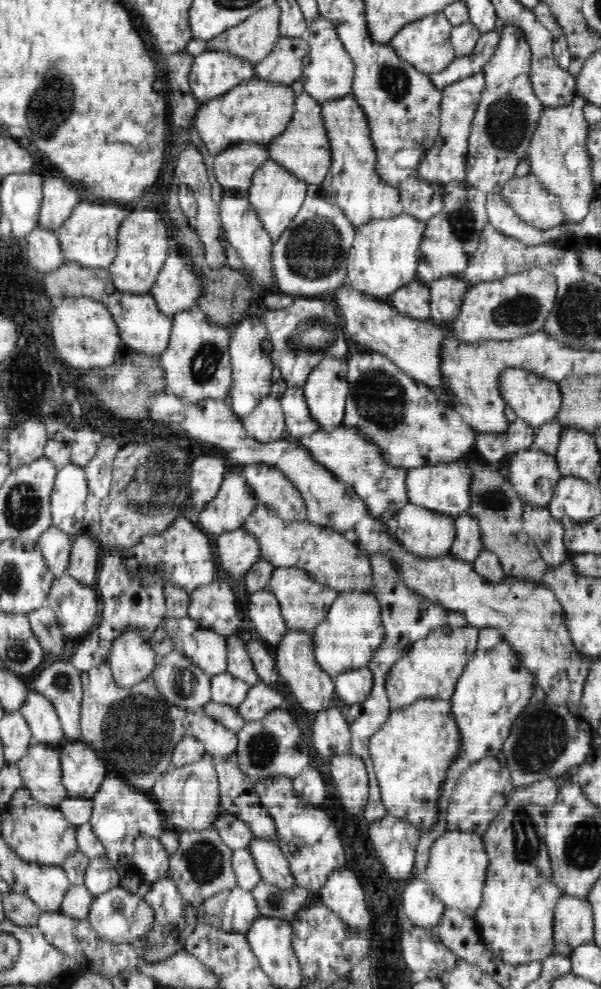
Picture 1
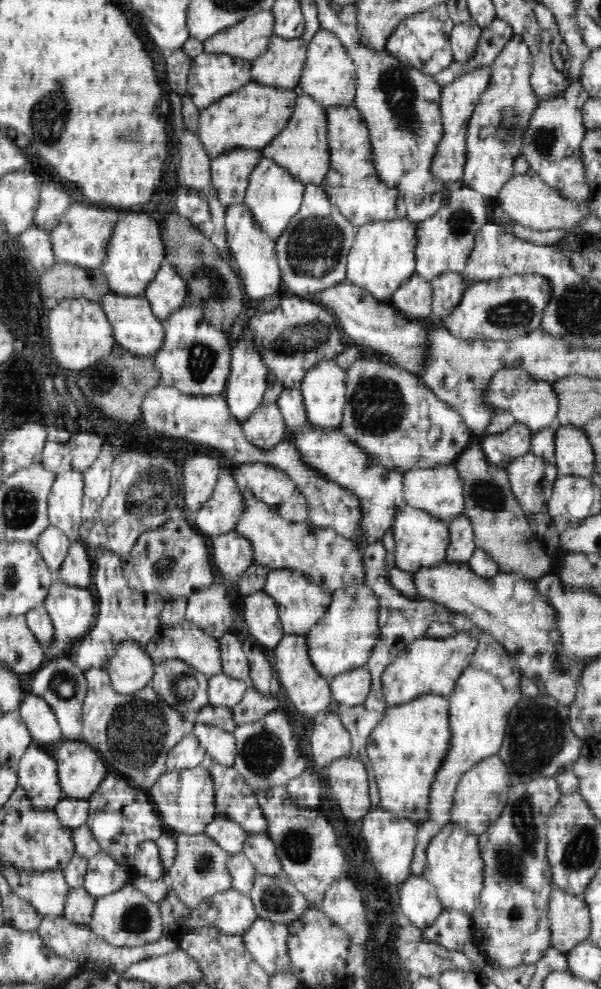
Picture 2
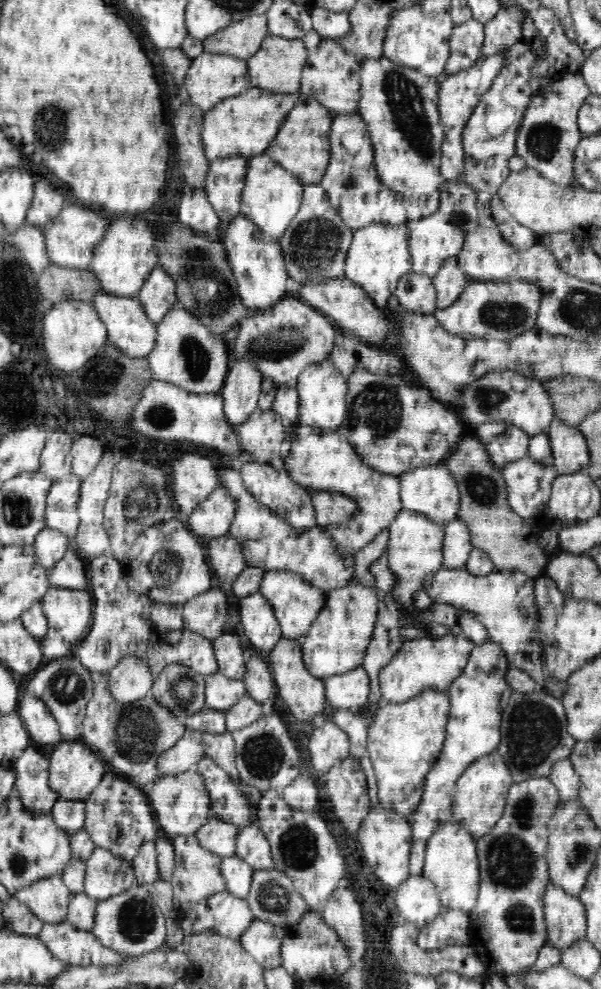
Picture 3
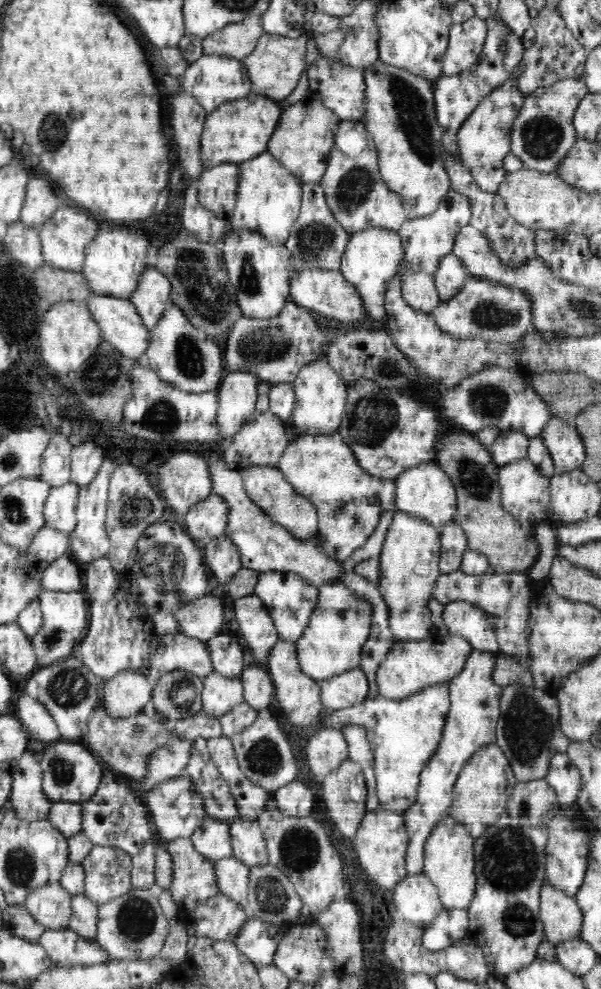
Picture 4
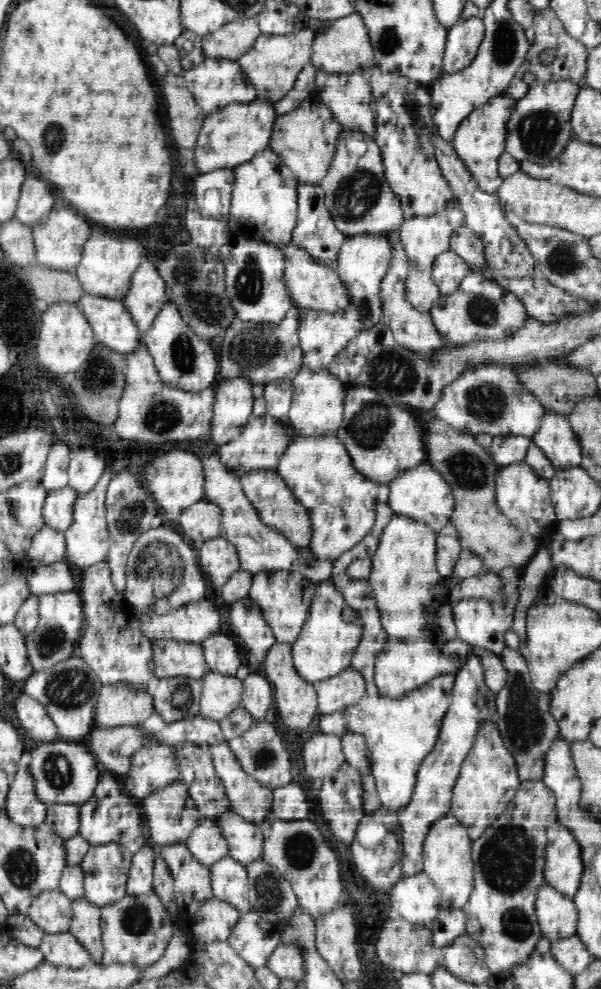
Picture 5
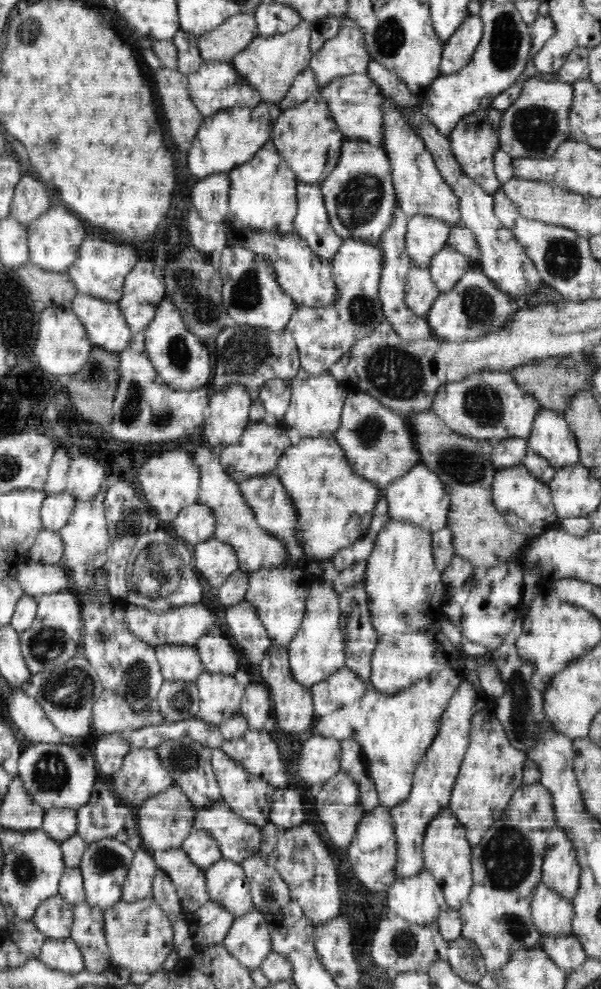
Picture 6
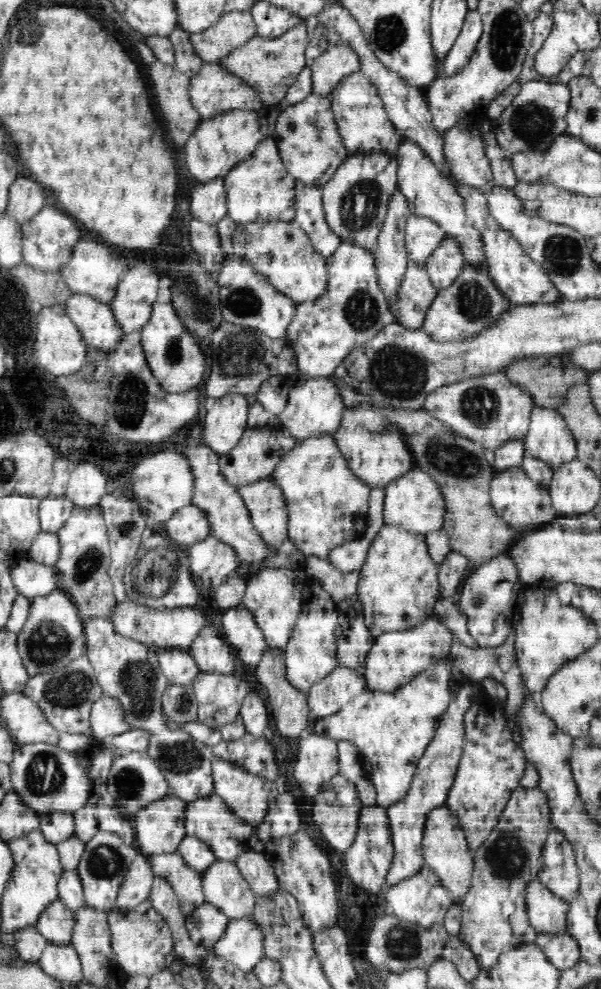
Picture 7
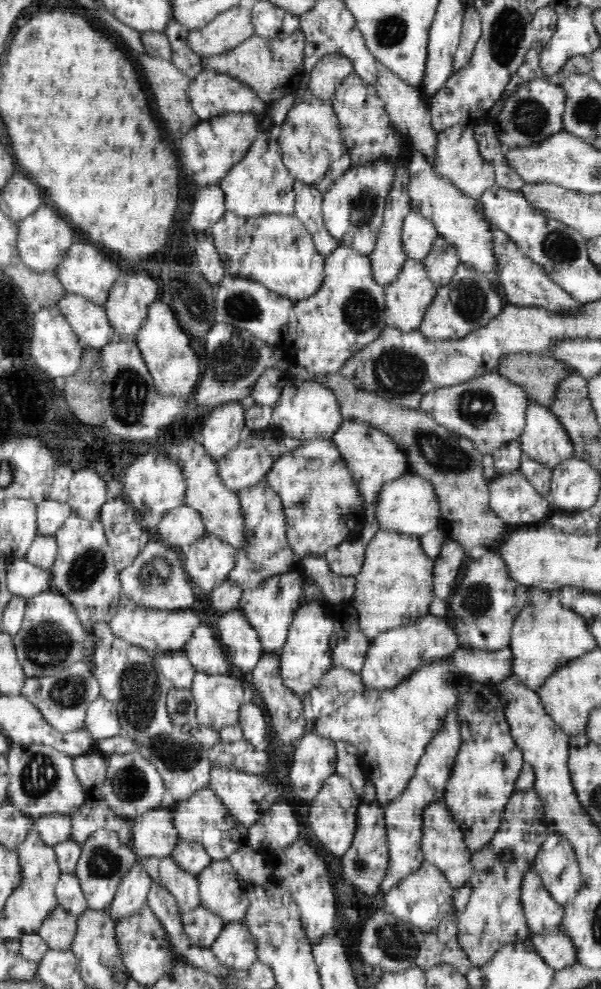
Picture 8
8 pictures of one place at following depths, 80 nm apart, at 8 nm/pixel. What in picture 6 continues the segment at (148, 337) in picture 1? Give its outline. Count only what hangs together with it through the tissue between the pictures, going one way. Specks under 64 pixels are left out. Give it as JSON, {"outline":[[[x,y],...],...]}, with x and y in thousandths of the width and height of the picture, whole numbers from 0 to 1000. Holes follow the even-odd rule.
{"outline":[[[130,296],[115,308],[156,350],[190,356],[213,352],[221,335],[193,305],[168,304],[153,298]]]}

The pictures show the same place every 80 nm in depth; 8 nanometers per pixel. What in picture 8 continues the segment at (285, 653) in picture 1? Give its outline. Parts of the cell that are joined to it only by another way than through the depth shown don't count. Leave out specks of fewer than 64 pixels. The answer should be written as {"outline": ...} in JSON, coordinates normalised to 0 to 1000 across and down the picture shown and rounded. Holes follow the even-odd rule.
{"outline":[[[463,658],[456,660],[443,659],[433,669],[429,669],[429,673],[419,677],[419,690],[429,696],[429,700],[436,702],[439,712],[446,714],[443,720],[446,720],[444,724],[449,724],[448,732],[453,733],[453,738],[463,742],[463,746],[469,750],[493,752],[511,741],[511,731],[506,726],[504,717],[506,712],[502,711],[504,704],[489,701],[471,691],[468,687],[466,667]]]}

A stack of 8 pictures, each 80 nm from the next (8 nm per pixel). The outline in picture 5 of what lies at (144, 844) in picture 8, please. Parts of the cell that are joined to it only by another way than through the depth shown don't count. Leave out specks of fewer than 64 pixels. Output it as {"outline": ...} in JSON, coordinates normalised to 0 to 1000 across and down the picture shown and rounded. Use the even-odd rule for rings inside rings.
{"outline":[[[301,788],[283,791],[283,794],[273,795],[271,798],[258,799],[256,802],[238,807],[233,814],[235,821],[243,825],[246,843],[256,856],[308,851],[316,842],[333,833],[333,819],[313,801],[313,795]]]}

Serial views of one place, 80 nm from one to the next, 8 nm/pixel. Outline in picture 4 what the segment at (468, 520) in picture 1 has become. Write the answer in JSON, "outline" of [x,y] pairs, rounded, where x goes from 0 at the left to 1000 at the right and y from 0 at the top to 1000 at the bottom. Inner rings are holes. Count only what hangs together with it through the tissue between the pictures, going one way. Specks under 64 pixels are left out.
{"outline":[[[757,526],[742,529],[732,534],[734,558],[730,564],[730,575],[737,582],[765,576],[770,560],[777,551],[774,536]]]}

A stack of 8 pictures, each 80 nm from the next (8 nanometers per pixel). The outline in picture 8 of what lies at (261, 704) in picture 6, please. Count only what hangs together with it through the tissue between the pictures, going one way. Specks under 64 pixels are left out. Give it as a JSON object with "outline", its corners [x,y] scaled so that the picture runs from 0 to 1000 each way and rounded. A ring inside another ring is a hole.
{"outline":[[[416,709],[404,713],[398,720],[399,735],[406,746],[426,756],[439,756],[446,742],[446,725],[439,716]]]}

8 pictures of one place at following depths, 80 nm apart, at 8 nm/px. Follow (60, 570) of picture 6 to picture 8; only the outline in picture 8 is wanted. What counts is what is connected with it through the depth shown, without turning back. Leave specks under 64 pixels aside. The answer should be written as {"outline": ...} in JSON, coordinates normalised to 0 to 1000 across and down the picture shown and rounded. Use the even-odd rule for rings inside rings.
{"outline":[[[42,564],[27,565],[12,572],[13,598],[47,607],[63,601],[88,598],[83,575],[57,572]]]}

